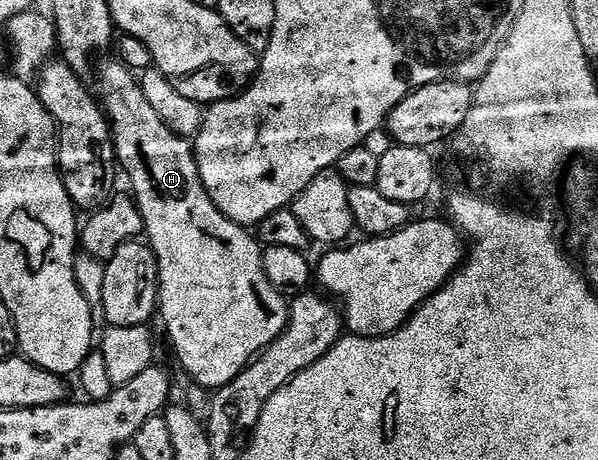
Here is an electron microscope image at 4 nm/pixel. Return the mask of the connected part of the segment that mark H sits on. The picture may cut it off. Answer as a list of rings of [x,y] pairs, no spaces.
[[[120,60],[113,61],[99,68],[97,93],[114,139],[112,153],[130,181],[129,189],[142,213],[145,237],[158,261],[160,318],[162,314],[166,334],[174,345],[174,354],[186,369],[187,376],[207,392],[213,392],[236,380],[243,368],[266,350],[280,332],[284,332],[290,322],[290,308],[287,299],[272,288],[268,276],[264,276],[263,247],[257,237],[247,227],[224,217],[208,196],[200,180],[193,145],[175,134],[171,123],[152,108],[135,71],[129,70]]]

